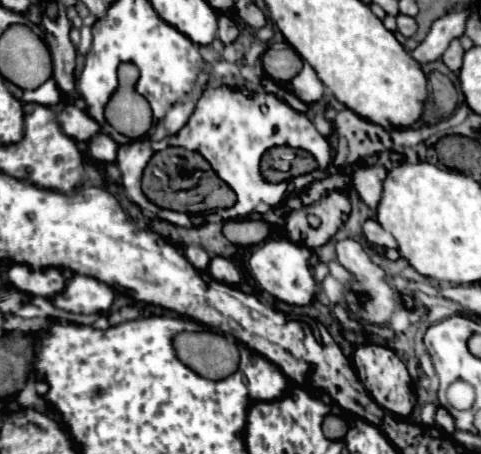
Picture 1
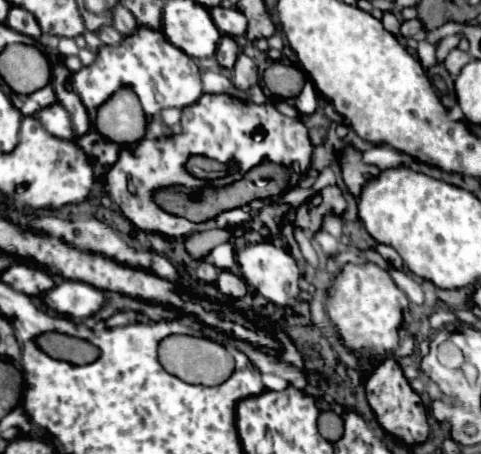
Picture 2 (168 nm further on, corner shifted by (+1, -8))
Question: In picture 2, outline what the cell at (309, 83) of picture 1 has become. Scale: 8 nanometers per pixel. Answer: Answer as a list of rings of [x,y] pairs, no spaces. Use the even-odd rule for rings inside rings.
[[[308,80],[306,82],[306,86],[302,88],[302,92],[300,92],[300,96],[296,96],[296,100],[294,100],[294,106],[296,106],[296,110],[300,112],[300,114],[314,114],[314,110],[316,110],[316,106],[318,106],[318,100],[316,100],[316,88],[314,88],[314,84]]]

